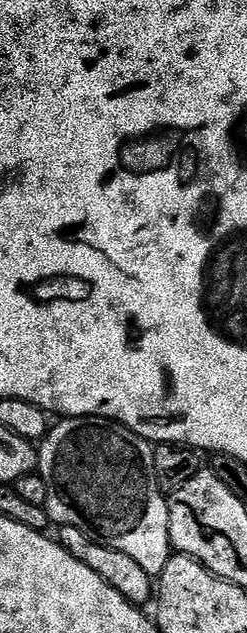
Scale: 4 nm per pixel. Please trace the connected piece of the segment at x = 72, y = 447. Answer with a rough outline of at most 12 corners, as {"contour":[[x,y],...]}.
{"contour":[[108,419],[39,445],[44,510],[161,576],[153,449]]}

